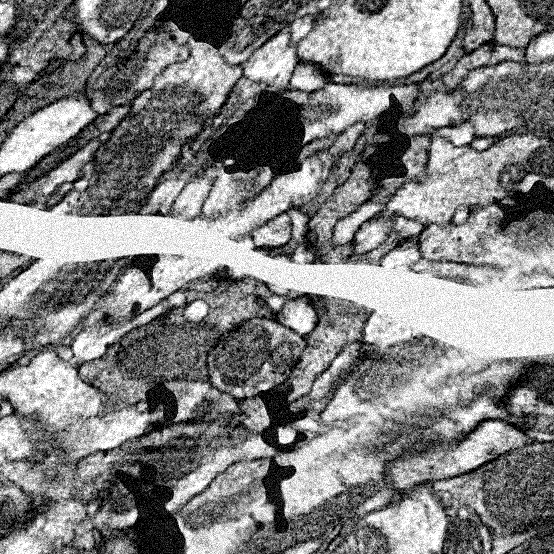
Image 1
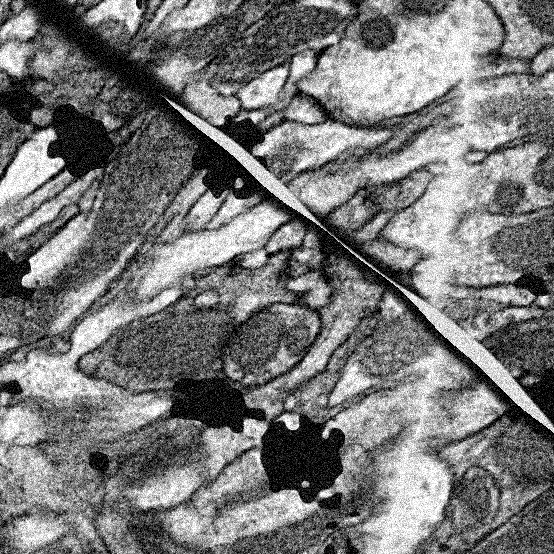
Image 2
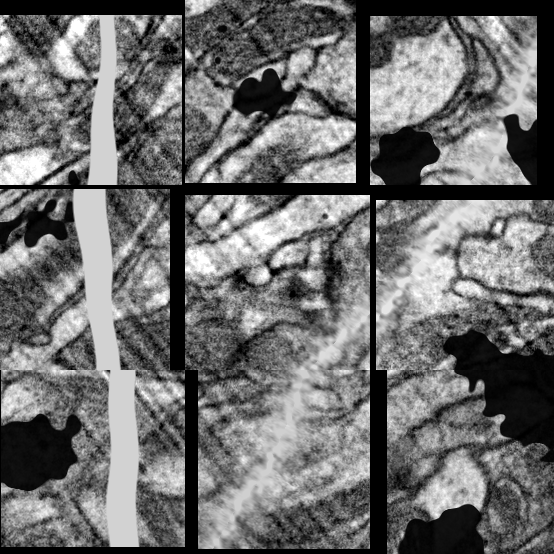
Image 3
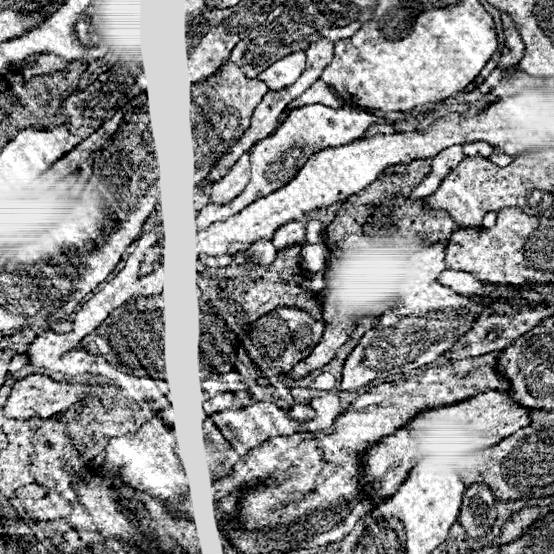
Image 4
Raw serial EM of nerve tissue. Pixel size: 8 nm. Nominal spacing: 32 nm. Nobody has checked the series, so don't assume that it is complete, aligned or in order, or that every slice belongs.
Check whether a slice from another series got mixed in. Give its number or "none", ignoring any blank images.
none

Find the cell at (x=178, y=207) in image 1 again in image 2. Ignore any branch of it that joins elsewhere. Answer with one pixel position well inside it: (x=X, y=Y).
(x=201, y=213)

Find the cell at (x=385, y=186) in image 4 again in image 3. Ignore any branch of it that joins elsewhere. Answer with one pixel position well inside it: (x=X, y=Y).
(x=360, y=257)

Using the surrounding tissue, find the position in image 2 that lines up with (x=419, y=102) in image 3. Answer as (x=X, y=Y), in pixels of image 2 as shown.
(x=421, y=87)

